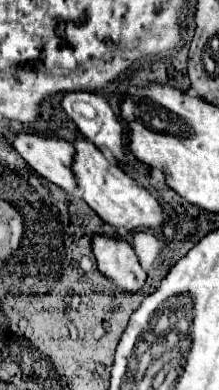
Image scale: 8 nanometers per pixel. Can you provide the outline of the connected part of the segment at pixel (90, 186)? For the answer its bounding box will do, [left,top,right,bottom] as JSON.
[74,137,170,233]

